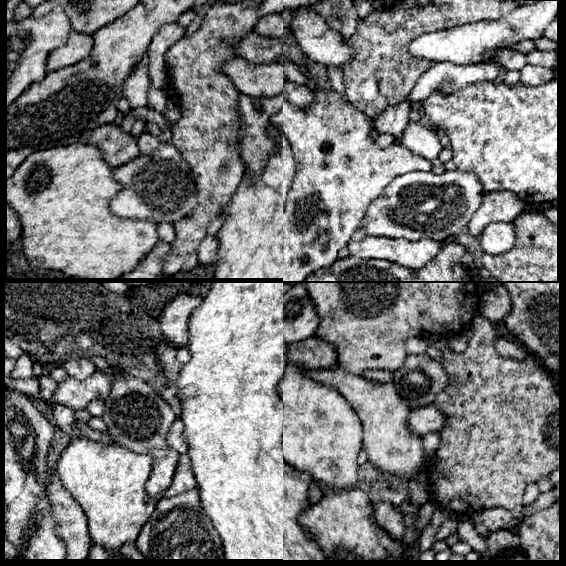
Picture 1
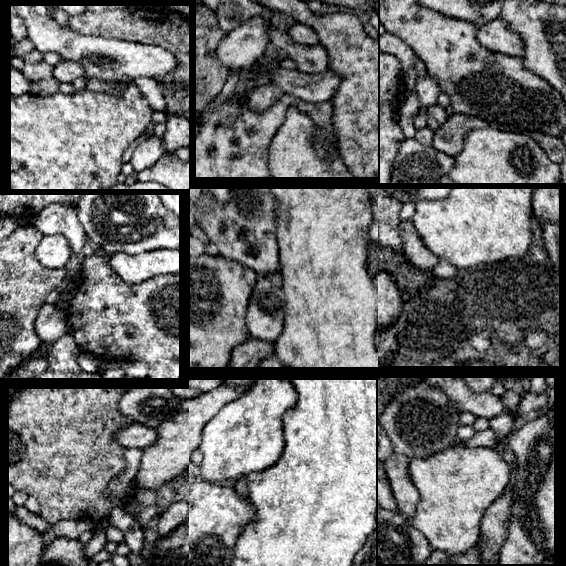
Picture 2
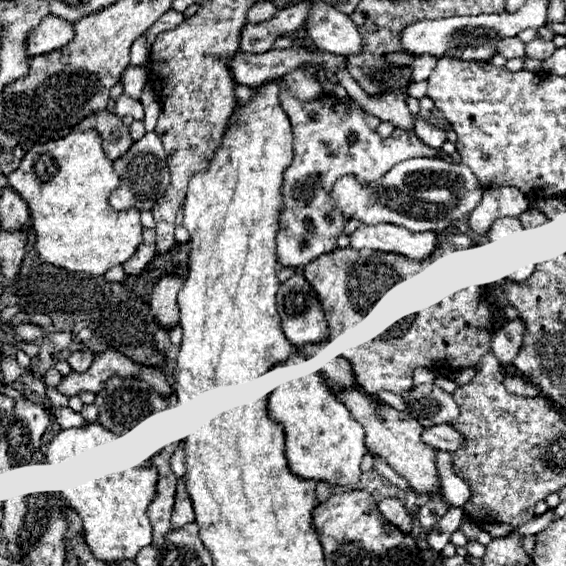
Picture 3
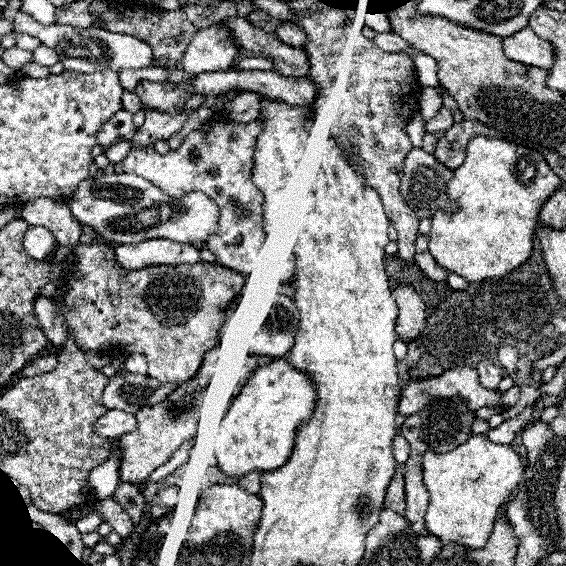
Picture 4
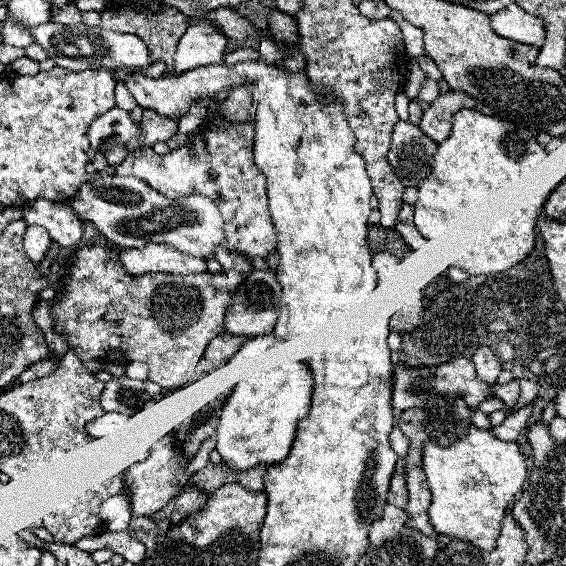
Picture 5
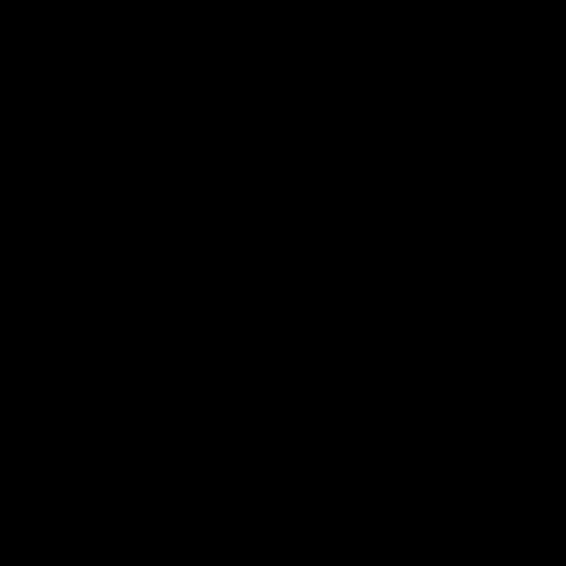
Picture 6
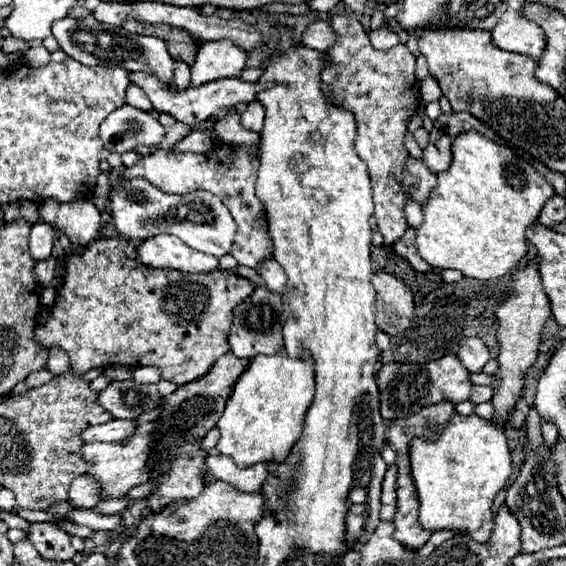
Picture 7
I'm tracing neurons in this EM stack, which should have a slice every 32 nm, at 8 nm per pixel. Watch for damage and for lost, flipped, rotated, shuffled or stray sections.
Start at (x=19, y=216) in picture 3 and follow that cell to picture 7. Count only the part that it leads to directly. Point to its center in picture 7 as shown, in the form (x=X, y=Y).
(x=554, y=213)

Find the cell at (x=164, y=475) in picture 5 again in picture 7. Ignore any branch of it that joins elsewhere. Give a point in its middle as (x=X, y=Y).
(x=121, y=464)

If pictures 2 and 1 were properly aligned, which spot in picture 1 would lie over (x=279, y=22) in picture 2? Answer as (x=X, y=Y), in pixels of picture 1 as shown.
(x=283, y=16)

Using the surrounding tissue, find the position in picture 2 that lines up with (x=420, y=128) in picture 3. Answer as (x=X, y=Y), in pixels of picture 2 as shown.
(x=153, y=153)

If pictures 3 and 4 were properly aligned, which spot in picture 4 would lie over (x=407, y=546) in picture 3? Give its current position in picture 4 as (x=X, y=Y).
(x=155, y=536)

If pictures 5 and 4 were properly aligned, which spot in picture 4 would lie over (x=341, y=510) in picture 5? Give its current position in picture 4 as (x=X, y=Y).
(x=338, y=517)

